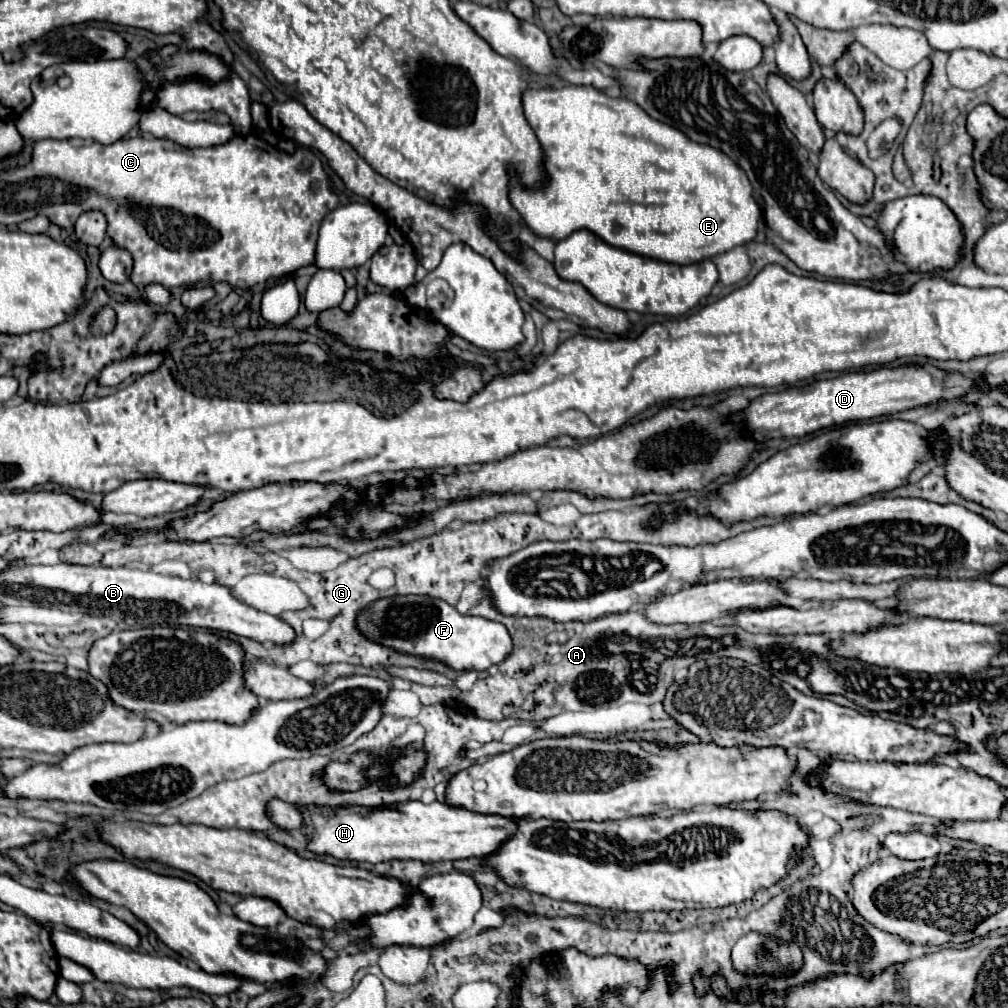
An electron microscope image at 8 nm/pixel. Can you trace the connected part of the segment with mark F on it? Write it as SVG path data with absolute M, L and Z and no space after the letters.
M392 596L372 602L356 616L360 634L376 644L402 654L444 662L452 670L488 670L512 652L512 640L504 624L478 616L460 616L454 606L430 596Z

